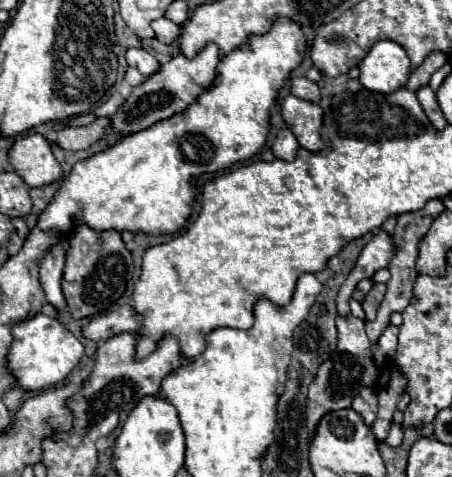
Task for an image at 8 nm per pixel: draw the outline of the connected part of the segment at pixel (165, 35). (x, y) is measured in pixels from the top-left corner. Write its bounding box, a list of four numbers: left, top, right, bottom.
[152,18,180,44]

